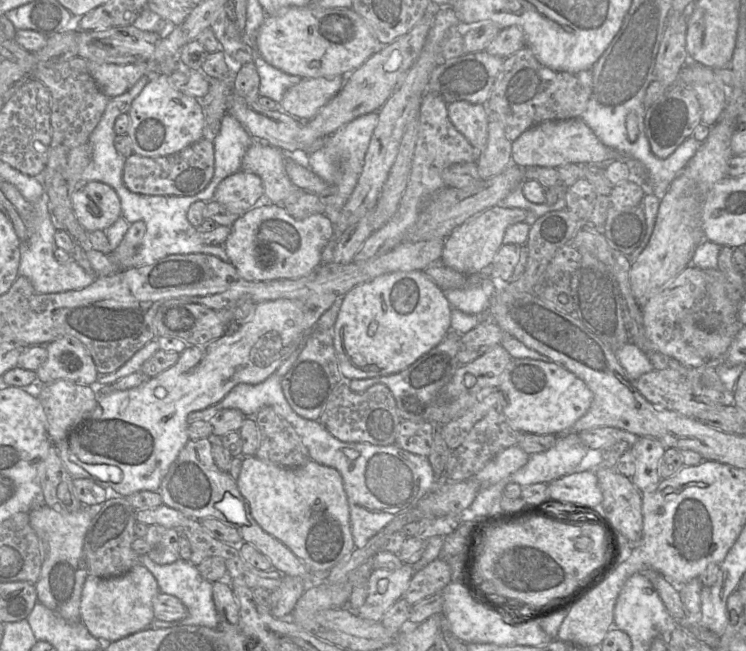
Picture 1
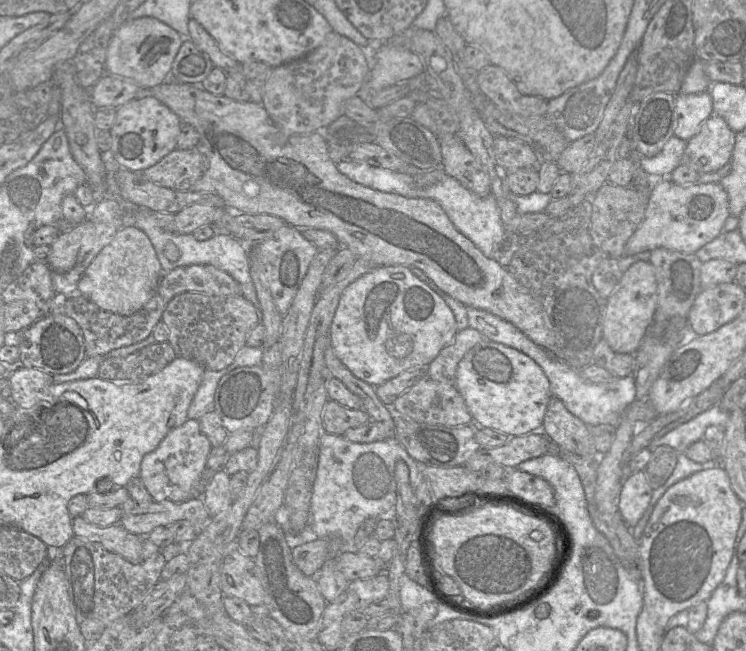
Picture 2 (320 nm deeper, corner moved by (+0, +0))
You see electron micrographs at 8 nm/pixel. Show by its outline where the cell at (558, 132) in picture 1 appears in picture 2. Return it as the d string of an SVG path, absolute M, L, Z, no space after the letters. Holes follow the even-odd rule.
M666 176L653 177L645 216L624 247L623 256L666 248L686 254L695 254L705 244L723 232L723 226L730 215L728 196L720 183L680 186Z

